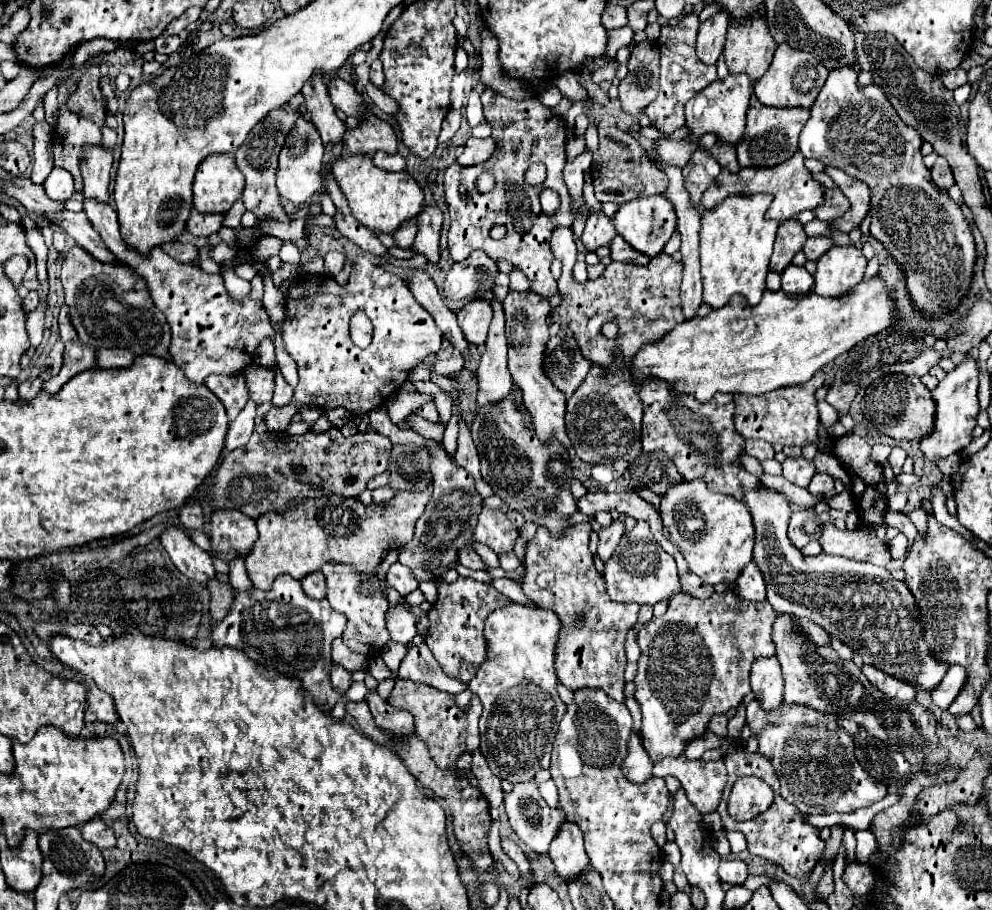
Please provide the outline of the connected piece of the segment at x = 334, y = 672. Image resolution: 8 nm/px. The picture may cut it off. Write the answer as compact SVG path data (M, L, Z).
M332 663L330 679L332 679L332 687L334 687L338 693L346 693L348 687L352 685L352 681L350 681L350 671L346 671L346 669L344 669L342 665L338 665L338 663Z

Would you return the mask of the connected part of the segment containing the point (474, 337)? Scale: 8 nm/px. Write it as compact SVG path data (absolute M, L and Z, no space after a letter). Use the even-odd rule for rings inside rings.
M474 297L458 311L458 323L466 339L474 345L482 345L486 341L490 319L492 319L492 307L486 297Z

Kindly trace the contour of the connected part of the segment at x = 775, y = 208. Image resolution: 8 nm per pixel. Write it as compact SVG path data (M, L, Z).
M796 151L788 161L780 163L780 165L774 165L774 167L764 167L764 169L742 167L738 173L730 173L728 169L722 169L722 173L716 177L716 181L708 187L708 193L704 193L704 201L702 201L700 209L702 211L712 209L722 199L726 199L728 195L734 195L734 193L748 193L748 195L752 195L752 193L772 193L774 201L772 201L766 217L776 219L776 221L792 219L804 209L820 207L822 201L824 201L824 187L804 167L804 155L800 151Z

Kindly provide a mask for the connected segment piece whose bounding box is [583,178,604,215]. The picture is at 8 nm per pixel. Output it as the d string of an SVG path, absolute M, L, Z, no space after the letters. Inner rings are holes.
M589 178L583 186L583 196L590 208L598 215L604 215L602 204L596 199L594 194L594 187L592 185L592 178Z

